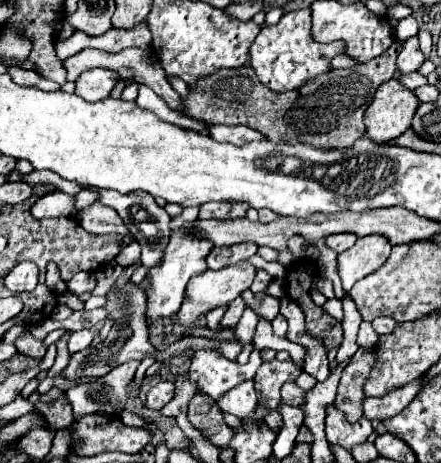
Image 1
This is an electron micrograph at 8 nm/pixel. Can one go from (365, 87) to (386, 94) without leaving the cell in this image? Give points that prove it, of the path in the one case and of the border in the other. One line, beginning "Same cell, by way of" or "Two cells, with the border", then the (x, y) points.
Two cells, with the border (365, 137), (366, 127), (363, 119), (366, 108), (372, 103), (376, 90), (393, 78)

